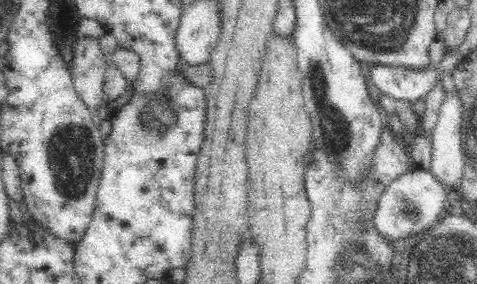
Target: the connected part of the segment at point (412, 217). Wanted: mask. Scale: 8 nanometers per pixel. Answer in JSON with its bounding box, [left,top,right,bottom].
[373,166,446,244]

